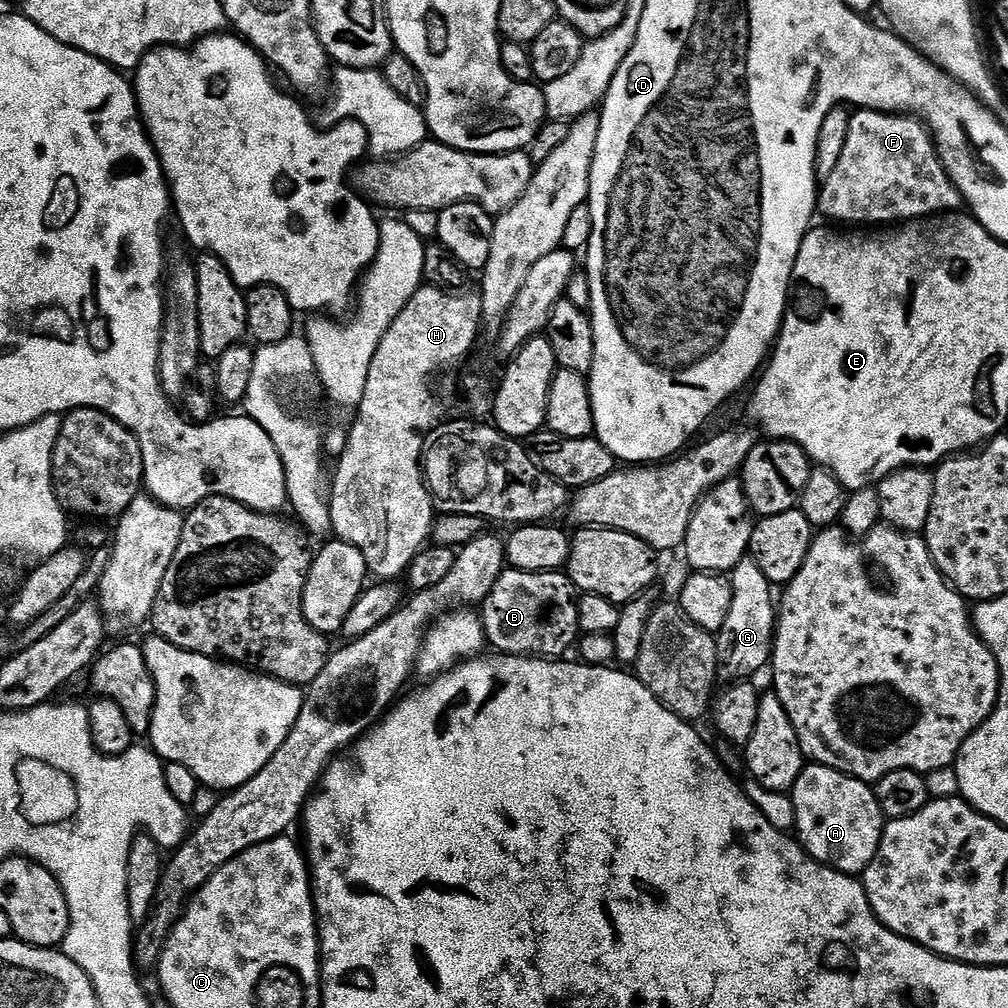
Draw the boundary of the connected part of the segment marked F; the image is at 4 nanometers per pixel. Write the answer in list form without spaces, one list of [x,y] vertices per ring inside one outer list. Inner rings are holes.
[[[853,111],[838,164],[818,188],[819,215],[837,220],[840,226],[896,226],[909,220],[955,212],[961,204],[960,191],[946,174],[923,120],[895,112]]]

